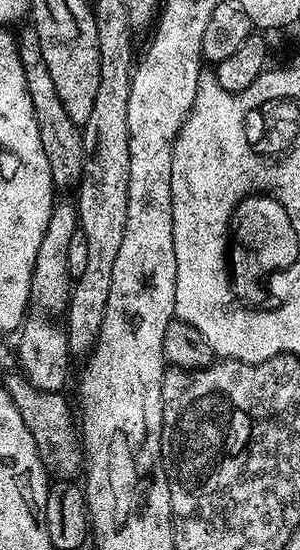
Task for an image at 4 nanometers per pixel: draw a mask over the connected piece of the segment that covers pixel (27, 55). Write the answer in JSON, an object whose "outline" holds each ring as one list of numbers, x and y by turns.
{"outline":[[27,27,17,33,17,48,21,59,21,71,25,71,25,87,29,91,29,103,33,103,33,115,37,119,37,135,41,139,41,147,45,150,45,159,49,159,51,183,56,187,74,186,83,175,85,147,80,126,75,125,65,112,65,105,53,87,53,79,49,76,49,67,45,67,45,59,41,59,41,43,37,39,37,31]]}

